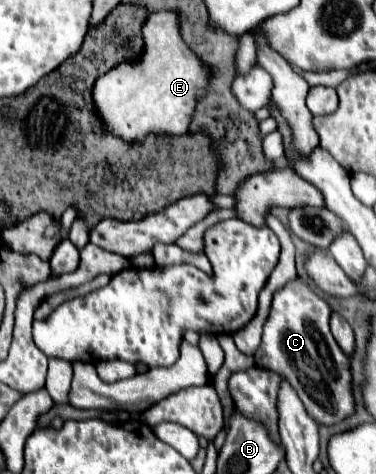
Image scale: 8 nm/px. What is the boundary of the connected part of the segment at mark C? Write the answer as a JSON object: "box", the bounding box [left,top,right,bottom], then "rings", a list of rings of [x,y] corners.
{"box":[255,278,355,426],"rings":[[[299,278],[289,282],[275,294],[271,314],[265,322],[263,342],[255,352],[255,364],[283,374],[295,386],[307,414],[325,426],[339,424],[355,412],[351,364],[329,330],[329,314],[327,302],[305,282],[299,282]]]}

